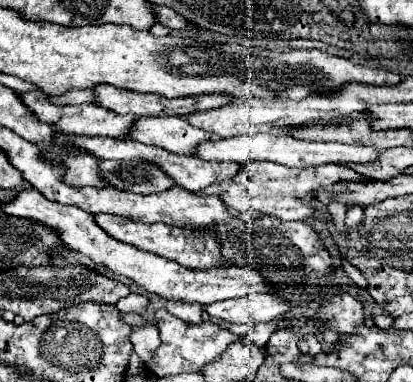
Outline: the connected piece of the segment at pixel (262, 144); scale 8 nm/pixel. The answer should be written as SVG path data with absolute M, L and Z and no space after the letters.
M258 133L228 137L220 141L202 141L194 149L194 157L204 161L232 161L232 163L252 163L252 161L272 161L286 167L306 167L306 165L324 165L324 163L368 163L378 157L376 149L364 145L344 145L344 143L316 143L316 141L298 141L280 133Z

